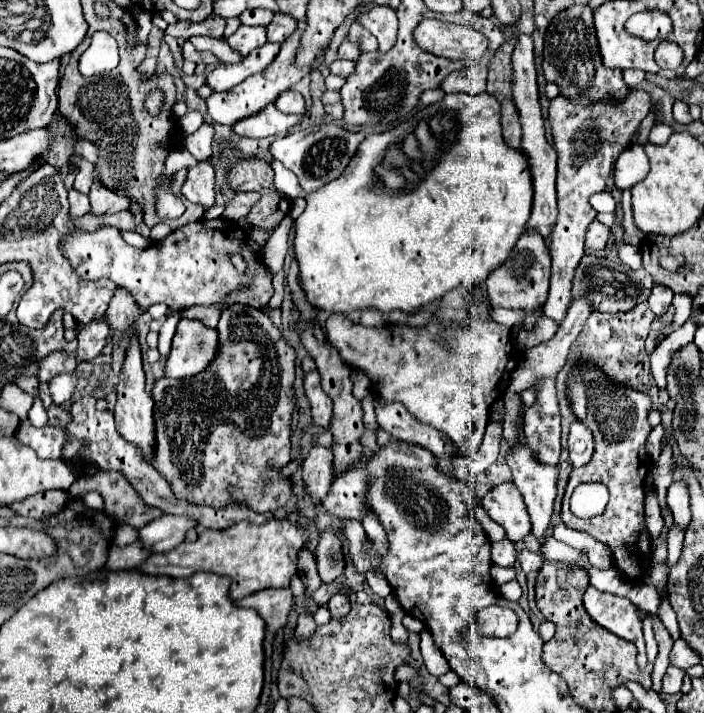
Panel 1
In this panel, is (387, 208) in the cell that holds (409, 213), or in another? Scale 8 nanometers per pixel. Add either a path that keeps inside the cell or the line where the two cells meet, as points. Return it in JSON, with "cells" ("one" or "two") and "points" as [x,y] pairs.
{"cells":"one","points":[[398,206]]}

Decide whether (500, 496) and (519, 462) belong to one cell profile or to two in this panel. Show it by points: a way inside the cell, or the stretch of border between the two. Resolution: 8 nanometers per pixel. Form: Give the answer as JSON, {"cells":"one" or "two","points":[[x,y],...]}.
{"cells":"two","points":[[512,482],[517,486],[517,489],[521,492],[525,505],[527,505],[527,509],[531,517],[532,534]]}

